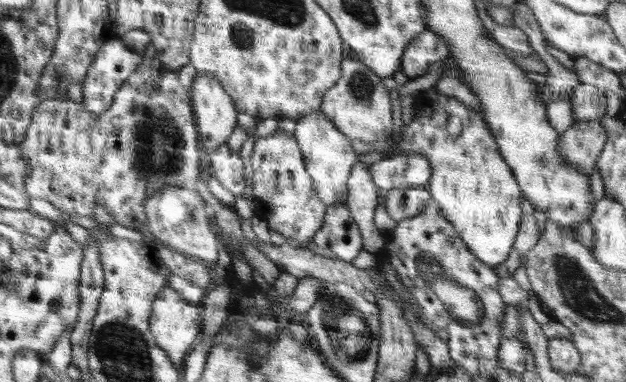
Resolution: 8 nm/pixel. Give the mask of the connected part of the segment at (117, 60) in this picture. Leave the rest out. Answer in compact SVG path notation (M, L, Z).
M120 37L113 38L109 42L105 42L103 46L98 49L97 55L93 65L85 74L82 83L82 107L87 116L98 115L105 113L106 110L112 105L115 93L131 75L137 64L142 62L142 56L127 48Z

